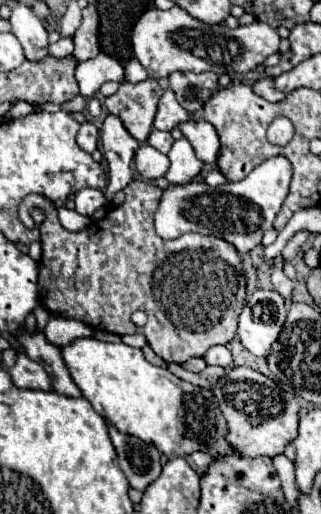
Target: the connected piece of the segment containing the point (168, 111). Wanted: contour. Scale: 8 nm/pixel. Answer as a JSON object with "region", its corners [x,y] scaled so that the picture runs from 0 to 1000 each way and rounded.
{"region":[[[517,173],[511,185],[498,189],[498,200],[492,200],[492,220],[486,220],[486,232],[480,232],[480,251],[536,255],[542,247],[555,247],[573,235],[598,235],[598,220],[579,216],[548,196],[542,177]]]}

